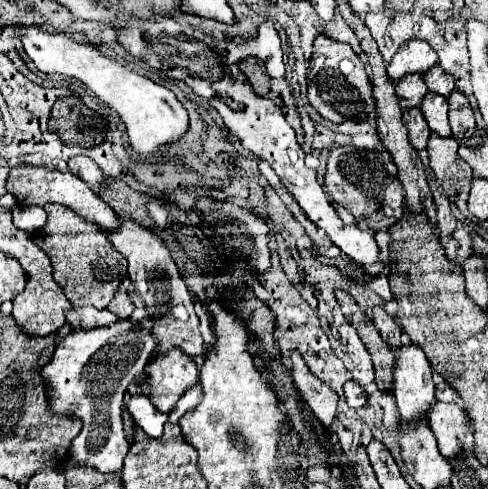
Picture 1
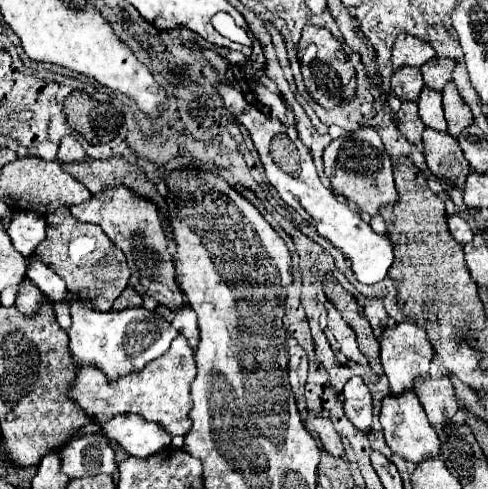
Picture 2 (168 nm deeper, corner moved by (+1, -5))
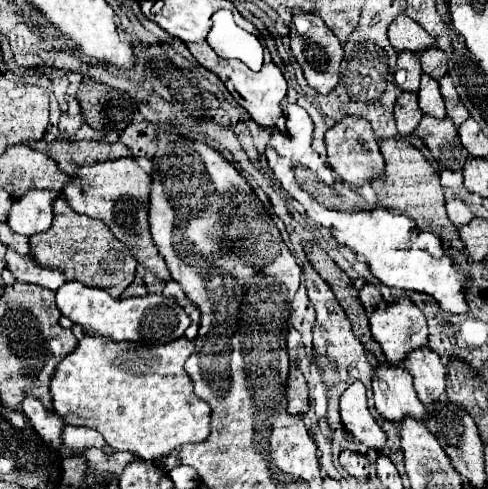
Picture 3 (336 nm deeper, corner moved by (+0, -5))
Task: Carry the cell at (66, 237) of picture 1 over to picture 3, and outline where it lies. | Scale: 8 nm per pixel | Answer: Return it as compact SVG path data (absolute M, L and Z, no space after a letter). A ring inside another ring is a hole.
M64 197L54 201L52 211L54 221L50 231L30 237L34 259L40 259L44 267L56 267L56 271L64 273L66 281L80 281L88 287L100 287L112 297L120 297L122 291L134 281L134 271L138 265L130 251L102 221L74 213Z

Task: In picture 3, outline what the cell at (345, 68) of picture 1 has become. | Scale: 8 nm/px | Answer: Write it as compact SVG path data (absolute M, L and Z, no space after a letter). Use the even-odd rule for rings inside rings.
M298 9L294 11L292 23L290 23L290 47L298 65L302 65L304 77L312 89L316 89L320 95L328 95L332 89L338 87L340 63L342 63L344 51L338 37L324 25L324 21L318 15L302 13Z

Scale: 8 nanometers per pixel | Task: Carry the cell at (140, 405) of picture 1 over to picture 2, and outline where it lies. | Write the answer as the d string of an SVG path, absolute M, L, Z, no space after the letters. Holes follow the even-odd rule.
M137 414L117 415L102 429L108 440L116 441L133 457L149 457L171 445L171 437L157 423L147 423Z

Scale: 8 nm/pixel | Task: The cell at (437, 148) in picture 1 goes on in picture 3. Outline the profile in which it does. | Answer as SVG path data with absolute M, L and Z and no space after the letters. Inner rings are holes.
M424 115L416 129L416 135L424 141L424 145L440 167L450 171L462 171L470 153L462 147L458 131L450 119L438 121L434 117Z

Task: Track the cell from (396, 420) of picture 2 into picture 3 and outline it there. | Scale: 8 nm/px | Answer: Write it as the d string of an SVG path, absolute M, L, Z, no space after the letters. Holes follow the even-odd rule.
M388 367L384 373L374 371L372 391L376 411L392 425L400 427L408 415L420 419L420 423L426 421L426 407L416 397L412 375L404 367Z

